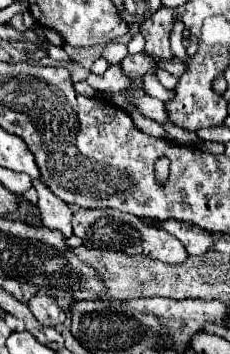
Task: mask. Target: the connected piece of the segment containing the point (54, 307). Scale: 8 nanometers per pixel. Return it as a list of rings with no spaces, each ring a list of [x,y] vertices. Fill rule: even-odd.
[[[35,295],[29,299],[29,309],[35,315],[35,319],[43,327],[57,327],[65,321],[65,311],[59,307],[59,303],[49,295]]]

